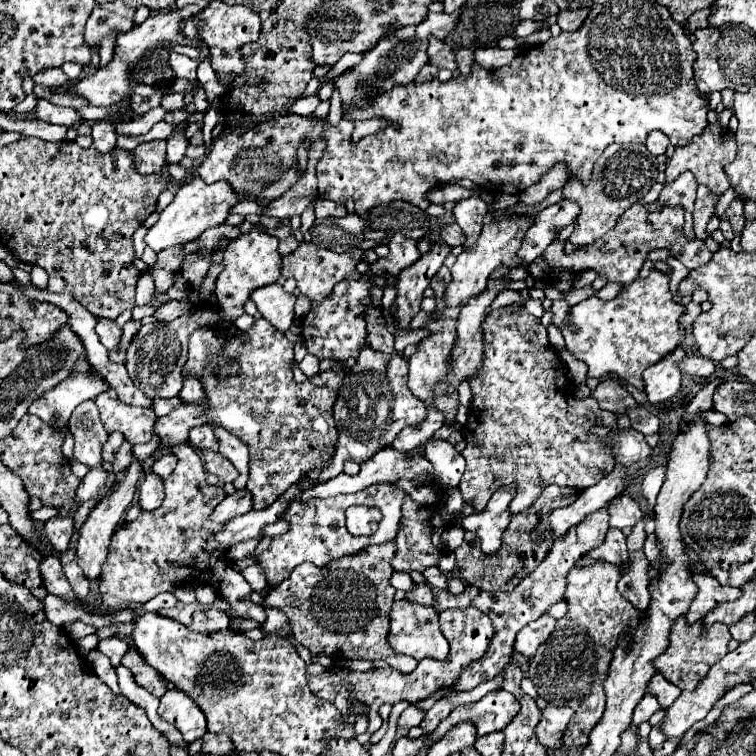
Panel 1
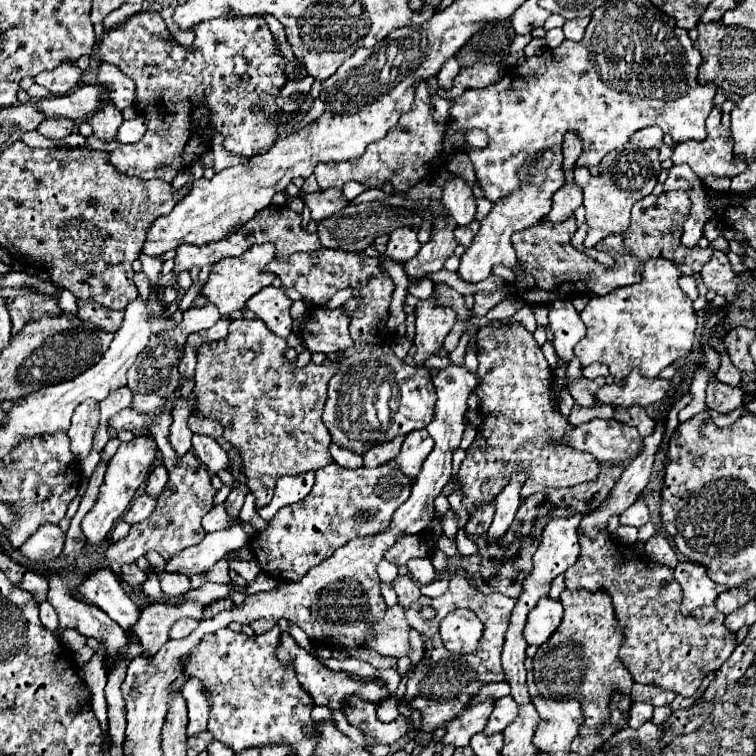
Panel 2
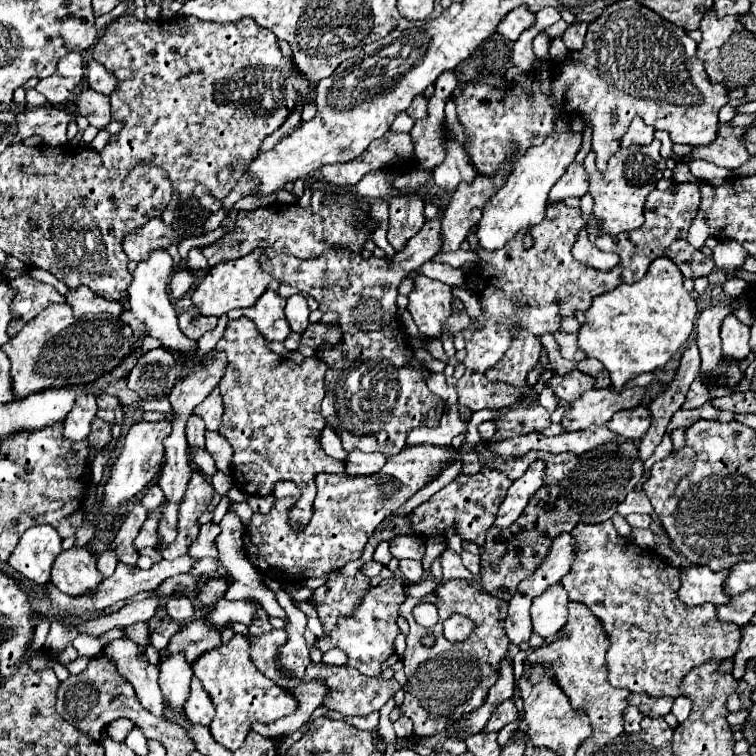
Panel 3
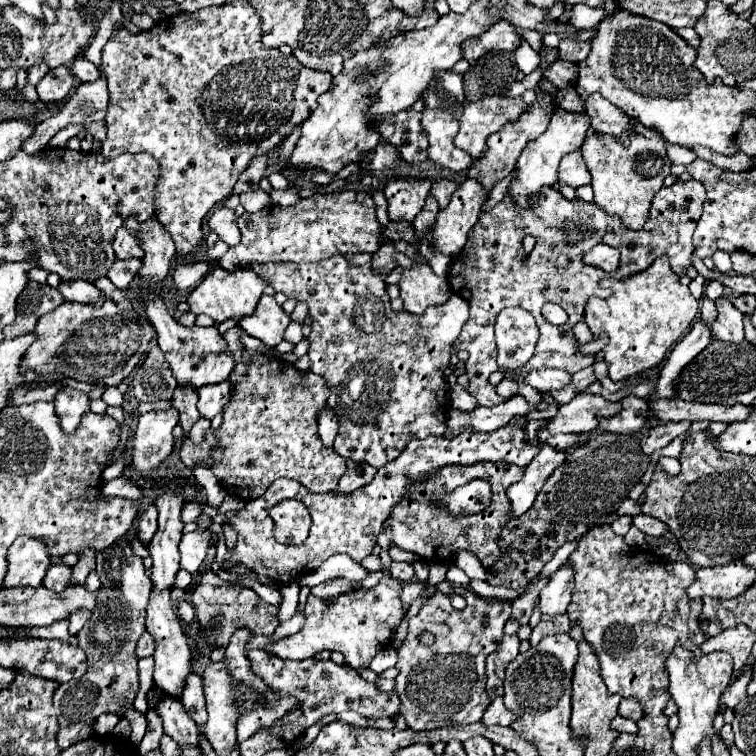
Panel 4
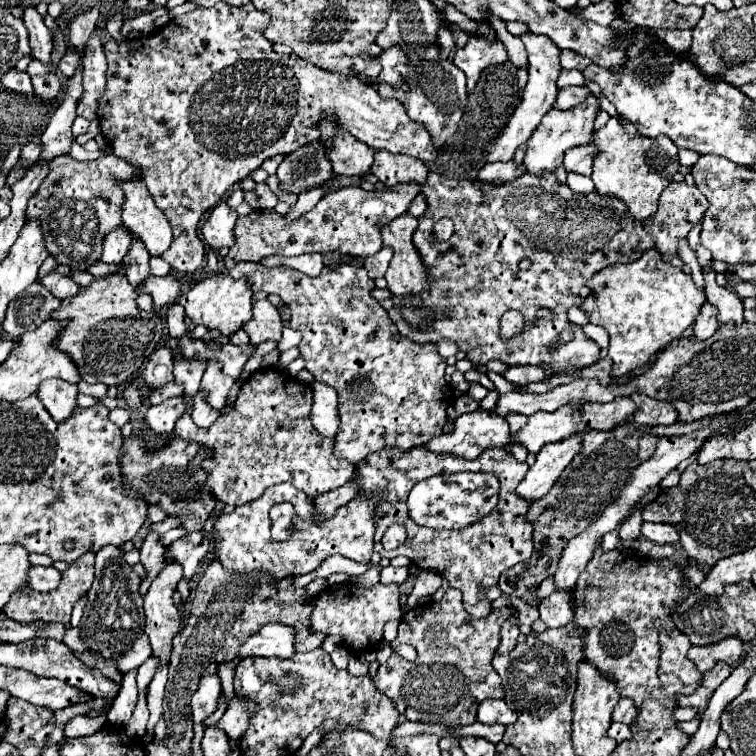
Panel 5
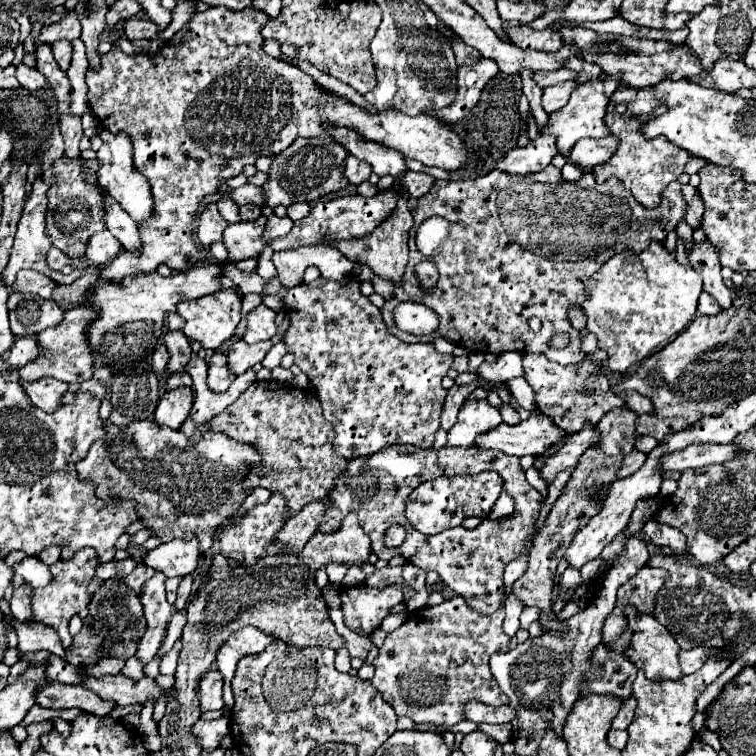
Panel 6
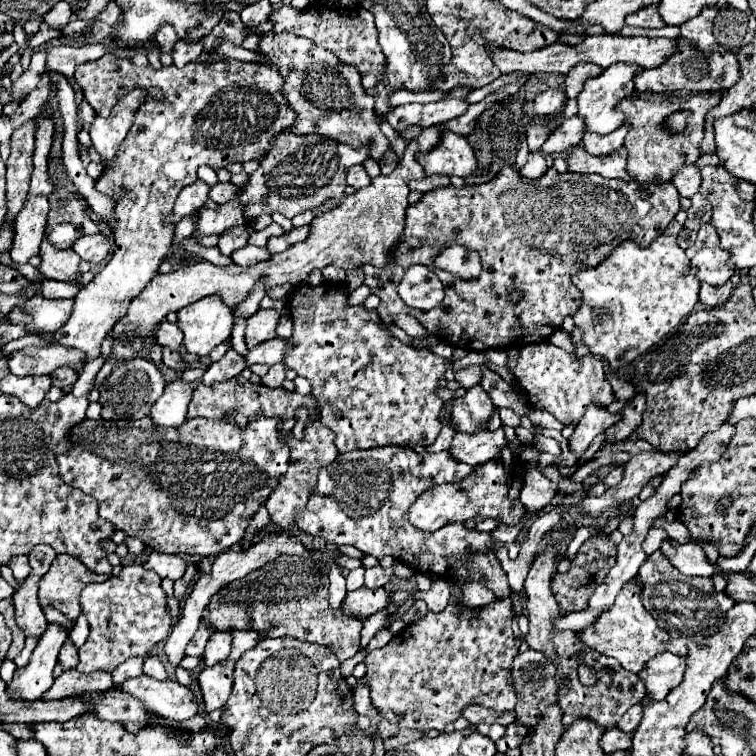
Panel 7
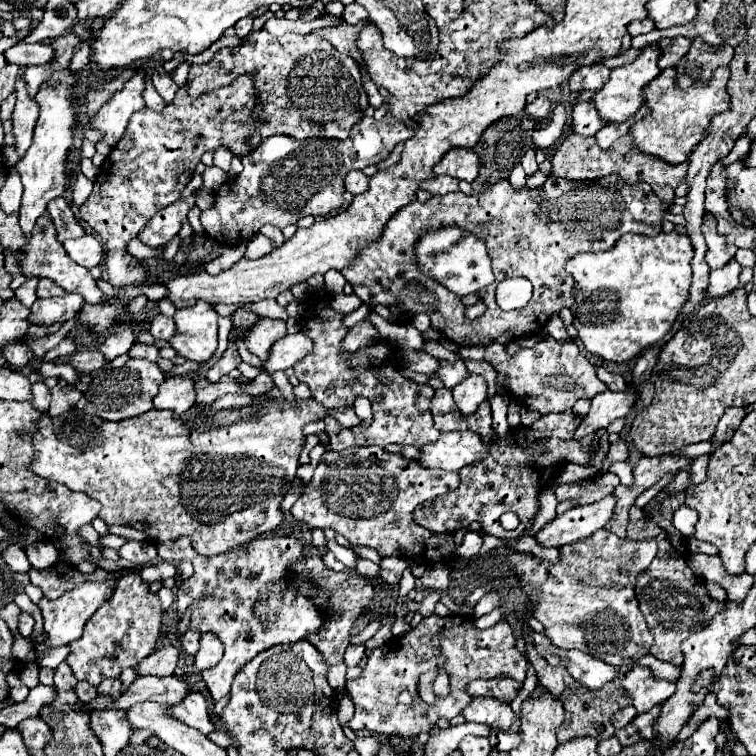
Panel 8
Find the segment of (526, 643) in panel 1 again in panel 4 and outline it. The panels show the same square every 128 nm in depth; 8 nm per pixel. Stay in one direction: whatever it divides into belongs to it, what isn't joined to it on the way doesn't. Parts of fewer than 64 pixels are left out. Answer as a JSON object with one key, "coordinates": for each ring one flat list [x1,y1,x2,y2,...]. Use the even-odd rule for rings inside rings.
{"coordinates":[[566,560,556,574,550,576,548,584,540,590,540,610,544,614,562,614,566,612,568,604,570,604,570,594,574,588,574,572,572,572,572,564]]}

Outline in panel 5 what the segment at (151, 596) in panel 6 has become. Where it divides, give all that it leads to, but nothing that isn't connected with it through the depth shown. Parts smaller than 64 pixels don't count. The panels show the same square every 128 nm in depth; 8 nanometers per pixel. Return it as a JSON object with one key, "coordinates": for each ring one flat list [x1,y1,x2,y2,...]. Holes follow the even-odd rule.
{"coordinates":[[150,532,148,538,144,540,142,548,140,548,140,564,146,568,146,578,140,584,140,594,146,596,150,584,154,582,154,578,162,572,164,568,164,560,160,560,160,556,164,554,164,546,158,542,160,534],[136,668,126,672,124,674,124,680,122,680,122,690,120,690,120,696,114,700,114,706,112,710,108,712,108,722,110,724,120,724,120,726,126,726,130,716,132,716,132,710,138,702,138,686,136,686]]}

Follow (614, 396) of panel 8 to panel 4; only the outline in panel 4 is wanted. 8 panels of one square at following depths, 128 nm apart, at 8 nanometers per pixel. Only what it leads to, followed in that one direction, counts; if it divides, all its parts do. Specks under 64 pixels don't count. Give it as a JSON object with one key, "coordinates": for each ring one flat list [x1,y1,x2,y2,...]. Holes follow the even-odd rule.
{"coordinates":[[542,444,538,456,534,456,534,460,526,466,522,480,512,488,508,488,508,498,512,502,512,518,522,516,524,512,530,510,544,482,564,460,566,460,566,452]]}

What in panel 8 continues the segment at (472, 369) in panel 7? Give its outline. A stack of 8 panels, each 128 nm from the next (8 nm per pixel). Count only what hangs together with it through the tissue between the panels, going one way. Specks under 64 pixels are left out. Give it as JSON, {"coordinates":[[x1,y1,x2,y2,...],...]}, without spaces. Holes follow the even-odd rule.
{"coordinates":[[440,360,440,368,436,370,438,380,446,386,446,388,454,388,458,384,458,380,464,380,464,376,468,374,466,366,462,360]]}

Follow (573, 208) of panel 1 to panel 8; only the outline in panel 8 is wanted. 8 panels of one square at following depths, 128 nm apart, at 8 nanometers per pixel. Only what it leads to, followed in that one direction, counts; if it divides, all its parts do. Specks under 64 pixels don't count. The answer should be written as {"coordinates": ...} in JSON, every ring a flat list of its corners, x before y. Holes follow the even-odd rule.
{"coordinates":[[642,106,630,120,626,120,626,122,620,122,620,124,606,124,600,132,596,132,596,140,598,140,598,146,600,148,610,148,612,146,612,142,614,140,618,140,620,136,624,136,628,130,630,130,630,126,638,120,638,118,642,118,642,116,646,116,650,112,650,108,648,106]]}

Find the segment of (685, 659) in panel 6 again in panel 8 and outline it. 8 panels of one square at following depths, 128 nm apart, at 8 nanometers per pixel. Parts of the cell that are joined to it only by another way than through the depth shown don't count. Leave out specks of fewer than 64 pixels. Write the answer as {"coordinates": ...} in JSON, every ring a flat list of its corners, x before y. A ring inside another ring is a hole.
{"coordinates":[[632,668,622,680,624,694,632,700,638,714,648,712,652,706,668,700,676,692,676,684,668,680,656,680,648,668]]}

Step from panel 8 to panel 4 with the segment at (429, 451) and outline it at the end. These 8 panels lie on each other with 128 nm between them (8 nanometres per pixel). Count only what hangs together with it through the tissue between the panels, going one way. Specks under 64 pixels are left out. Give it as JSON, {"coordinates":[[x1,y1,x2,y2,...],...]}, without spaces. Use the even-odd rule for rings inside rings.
{"coordinates":[[586,392,558,408,556,416,536,430,536,440,544,442,554,434,582,434,598,428,598,416,612,416,620,408,618,402,608,402,602,396,590,396]]}

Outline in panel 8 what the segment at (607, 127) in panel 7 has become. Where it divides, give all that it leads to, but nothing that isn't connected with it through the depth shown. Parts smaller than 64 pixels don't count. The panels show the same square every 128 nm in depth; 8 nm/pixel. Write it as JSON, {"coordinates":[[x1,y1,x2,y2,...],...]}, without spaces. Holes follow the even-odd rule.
{"coordinates":[[646,46,640,56,630,62,630,64,622,64,618,68,612,70,610,74,610,80,604,84,602,90,596,92,596,96,592,98,592,102,596,104,600,116,606,120,606,122,624,122,628,120,632,114,636,114,636,110,644,104,644,86,648,82,652,82,658,74,660,74,660,68,658,68,658,58,660,58,660,48,658,46]]}

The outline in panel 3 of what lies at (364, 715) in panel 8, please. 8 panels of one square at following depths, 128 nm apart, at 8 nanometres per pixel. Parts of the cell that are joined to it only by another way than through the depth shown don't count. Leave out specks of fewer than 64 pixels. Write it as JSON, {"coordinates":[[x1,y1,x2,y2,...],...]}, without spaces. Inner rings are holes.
{"coordinates":[[448,580,444,584,438,584,434,592,424,596,424,602,432,602,438,608,438,624,430,630,424,630,424,626,420,626,412,616,412,608,422,604,422,598,406,598,406,602,400,606,400,614,410,624,406,638,408,646,402,656,406,672,406,684,402,686,402,714,414,722,414,732,418,736,434,736,484,704,490,686,498,678,500,660,502,656,506,656,510,644,504,632,508,602,472,588,466,580],[452,614,468,616,474,622,474,632,468,636,468,640,452,644,444,638,442,622],[424,634,436,636,436,644,432,648,424,648,420,644,420,638],[500,646,504,646,504,654,500,652]]}

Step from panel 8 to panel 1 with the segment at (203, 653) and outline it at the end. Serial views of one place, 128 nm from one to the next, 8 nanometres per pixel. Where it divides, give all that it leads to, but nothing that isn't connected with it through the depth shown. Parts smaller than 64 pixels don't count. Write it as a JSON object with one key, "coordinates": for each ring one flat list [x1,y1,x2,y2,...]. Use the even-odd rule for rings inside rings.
{"coordinates":[[400,600,392,604,388,646,398,654,414,656,416,660,422,660,422,658,444,660,448,656,448,644,444,640,444,634,438,628,438,614,432,612,432,606,422,606,422,604,414,606,408,600]]}

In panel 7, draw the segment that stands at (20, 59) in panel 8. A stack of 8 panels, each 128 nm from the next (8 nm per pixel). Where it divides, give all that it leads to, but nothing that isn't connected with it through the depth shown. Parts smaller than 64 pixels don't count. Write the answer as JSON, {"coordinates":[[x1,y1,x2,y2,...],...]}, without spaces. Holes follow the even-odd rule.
{"coordinates":[[94,44,94,46,48,46,46,48,46,68,58,74,68,76,68,79,74,78,76,66,84,64,84,62,94,62,100,56,103,56,109,49,104,44]]}

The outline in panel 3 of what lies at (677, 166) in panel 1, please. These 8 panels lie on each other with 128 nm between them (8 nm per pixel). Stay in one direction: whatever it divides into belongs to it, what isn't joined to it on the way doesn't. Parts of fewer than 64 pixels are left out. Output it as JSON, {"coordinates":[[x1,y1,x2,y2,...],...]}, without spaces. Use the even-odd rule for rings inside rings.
{"coordinates":[[722,124,718,138,708,144,694,148,690,158,702,158,708,162,714,162,716,166,724,166,728,170,736,170,746,162,746,146,744,146,744,128,742,126,732,126,732,124]]}

